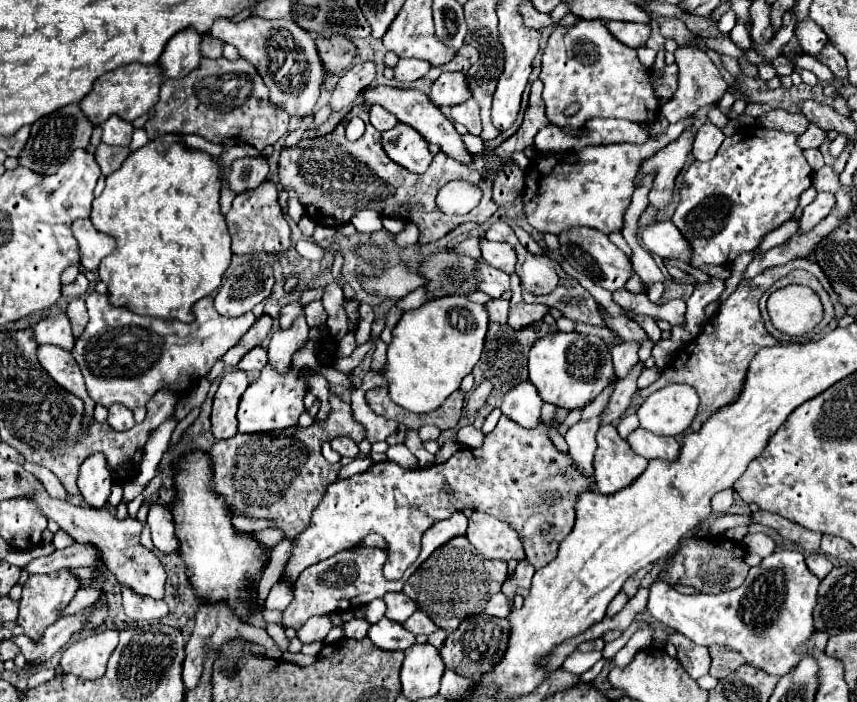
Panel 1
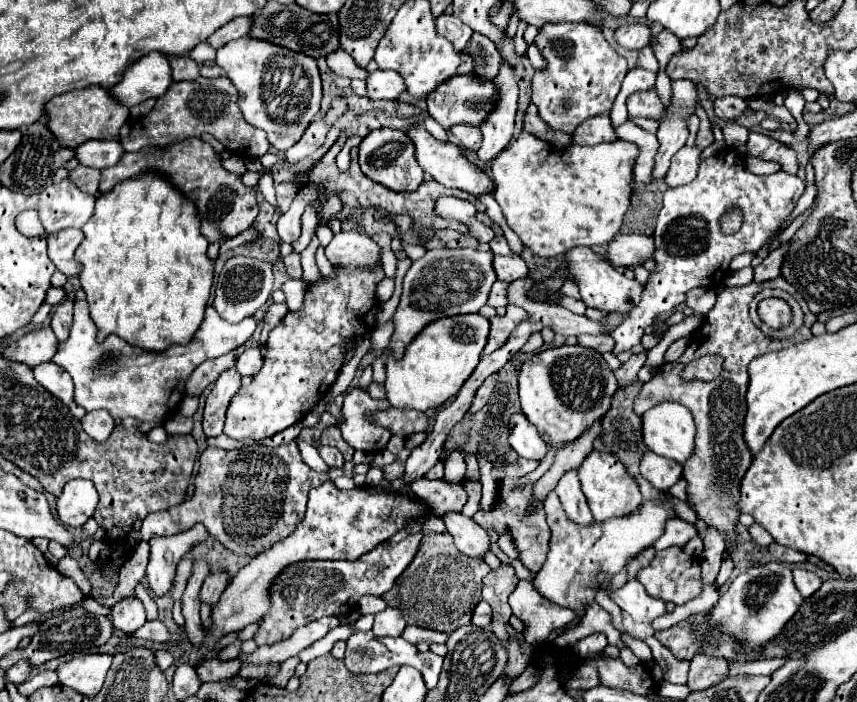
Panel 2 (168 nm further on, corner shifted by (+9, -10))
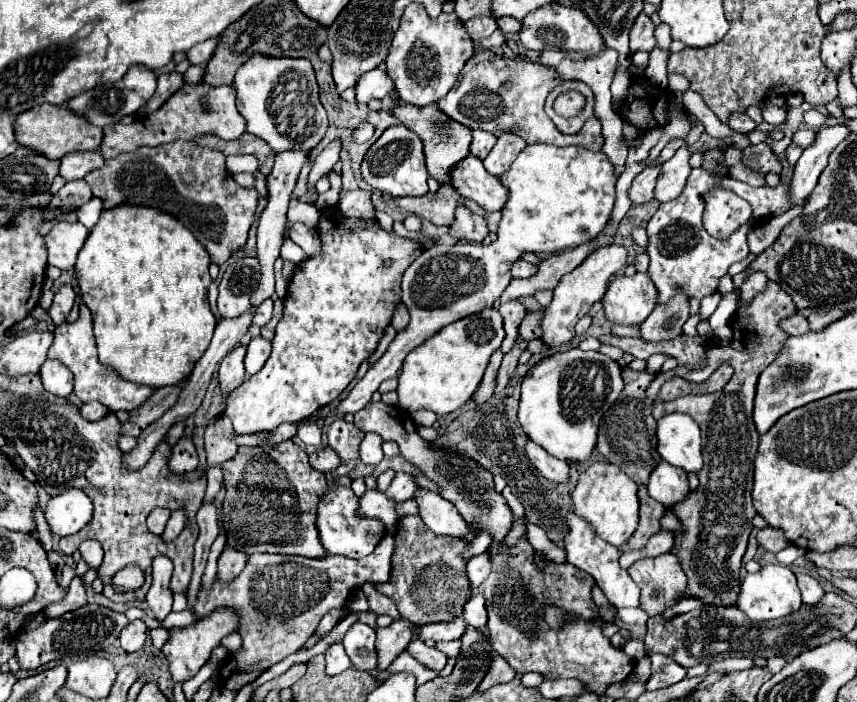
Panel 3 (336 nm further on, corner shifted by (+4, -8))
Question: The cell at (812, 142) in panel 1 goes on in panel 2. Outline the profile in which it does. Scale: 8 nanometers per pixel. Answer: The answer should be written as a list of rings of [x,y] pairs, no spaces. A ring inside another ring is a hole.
[[[746,156],[744,162],[746,162],[746,168],[748,168],[752,174],[758,174],[758,176],[774,174],[774,172],[780,170],[780,164],[776,164],[776,162],[764,162],[764,160],[752,158],[752,156]]]

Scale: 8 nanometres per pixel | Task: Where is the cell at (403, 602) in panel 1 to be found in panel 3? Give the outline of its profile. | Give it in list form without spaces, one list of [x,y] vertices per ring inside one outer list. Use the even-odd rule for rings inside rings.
[[[397,618],[385,628],[377,628],[377,652],[379,652],[379,662],[381,670],[385,670],[407,646],[407,642],[413,638],[411,632],[413,624],[407,618]]]

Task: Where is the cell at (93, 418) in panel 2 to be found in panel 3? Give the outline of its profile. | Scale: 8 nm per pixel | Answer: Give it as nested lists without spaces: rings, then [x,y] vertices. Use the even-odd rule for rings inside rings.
[[[87,402],[81,406],[81,416],[89,422],[99,422],[109,414],[109,408],[103,406],[101,402]]]

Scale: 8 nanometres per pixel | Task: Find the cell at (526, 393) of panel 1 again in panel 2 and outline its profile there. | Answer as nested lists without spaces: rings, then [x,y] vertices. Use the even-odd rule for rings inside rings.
[[[514,414],[510,420],[510,446],[528,460],[544,460],[548,454],[548,446],[522,414]]]

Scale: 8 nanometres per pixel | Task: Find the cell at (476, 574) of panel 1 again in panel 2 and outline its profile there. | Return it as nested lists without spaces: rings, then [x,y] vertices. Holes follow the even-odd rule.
[[[428,532],[424,544],[420,544],[420,552],[416,552],[416,560],[412,560],[392,590],[384,594],[384,600],[388,606],[398,608],[408,616],[404,618],[406,624],[438,632],[454,632],[470,622],[472,610],[480,602],[482,578],[490,570],[492,568],[484,560],[472,560],[458,552],[448,532]]]

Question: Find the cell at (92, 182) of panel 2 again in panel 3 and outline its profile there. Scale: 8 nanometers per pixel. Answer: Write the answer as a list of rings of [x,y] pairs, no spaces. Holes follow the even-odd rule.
[[[69,180],[65,186],[57,192],[57,196],[51,198],[49,206],[65,206],[65,204],[85,204],[91,200],[91,188],[85,184],[85,180]]]

